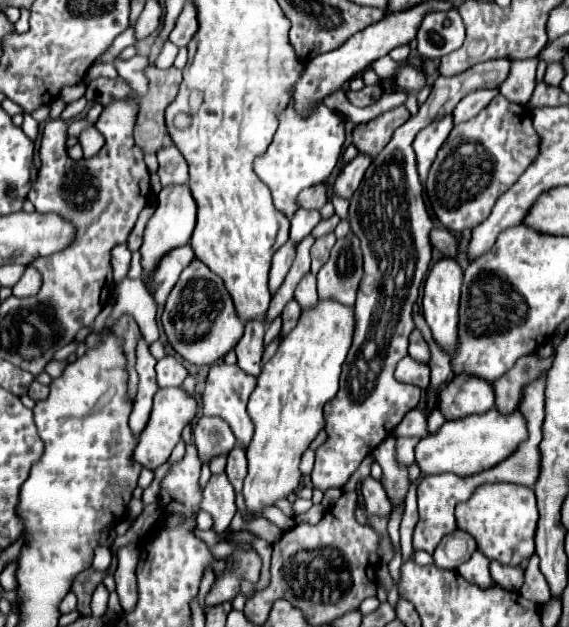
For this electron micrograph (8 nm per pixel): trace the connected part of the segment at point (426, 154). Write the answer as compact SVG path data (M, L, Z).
M449 114L443 120L431 122L415 136L413 150L417 154L417 170L419 170L421 182L427 178L429 166L433 164L433 158L437 156L437 150L443 146L445 138L449 136L451 128L453 128L453 122L451 122L451 114Z

